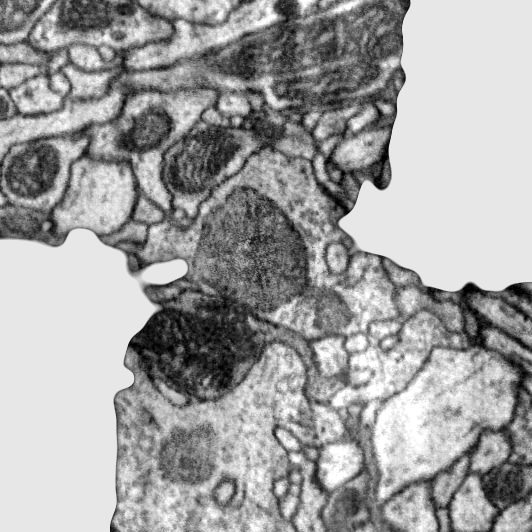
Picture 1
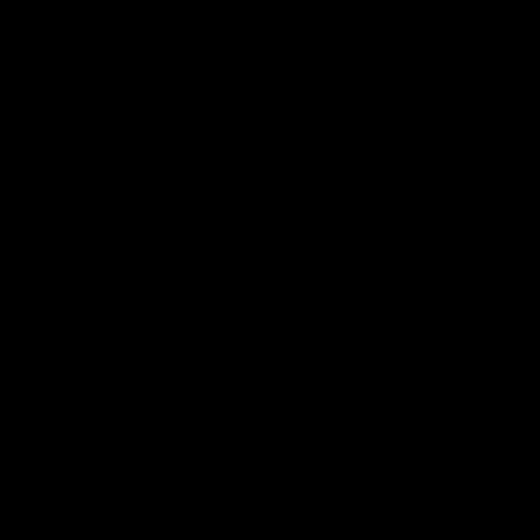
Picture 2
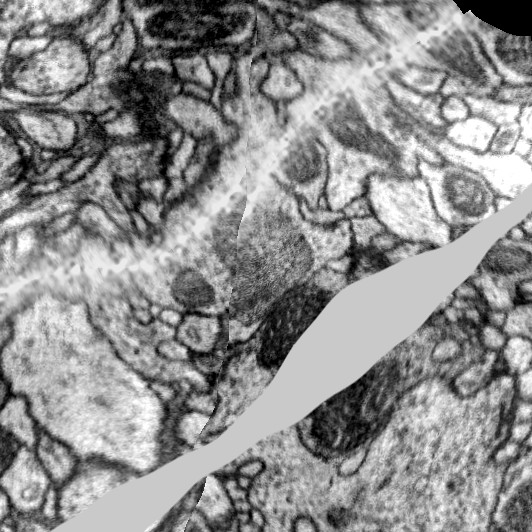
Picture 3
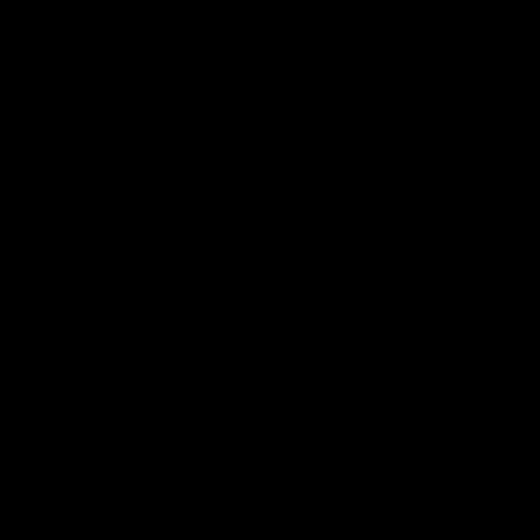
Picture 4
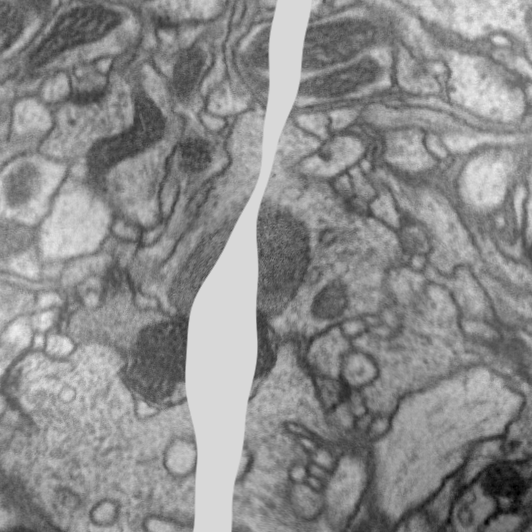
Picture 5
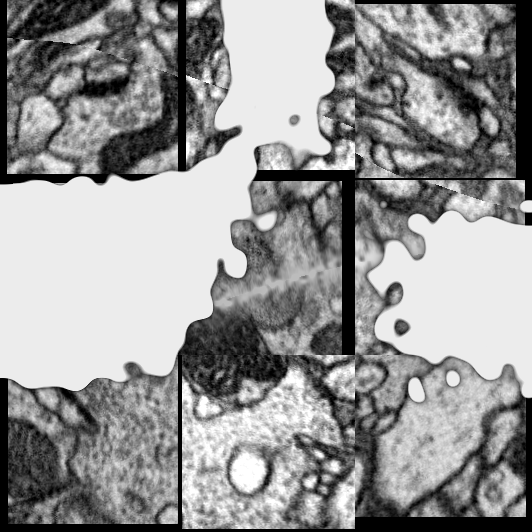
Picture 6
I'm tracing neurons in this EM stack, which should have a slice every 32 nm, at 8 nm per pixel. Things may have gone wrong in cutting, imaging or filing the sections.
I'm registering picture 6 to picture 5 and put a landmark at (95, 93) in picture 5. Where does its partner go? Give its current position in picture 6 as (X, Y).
(116, 84)

